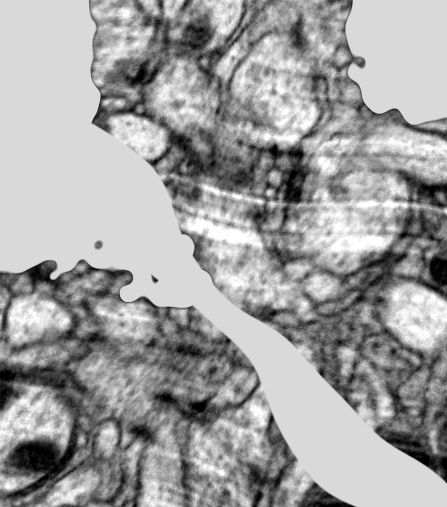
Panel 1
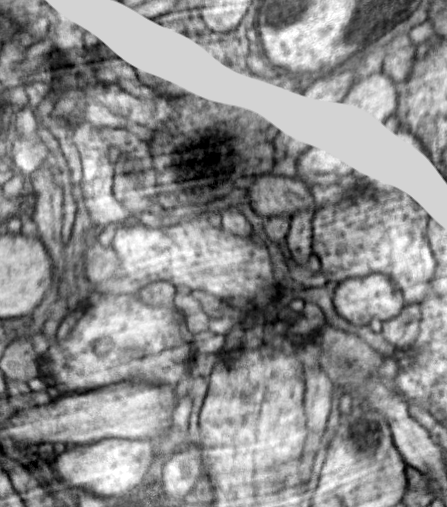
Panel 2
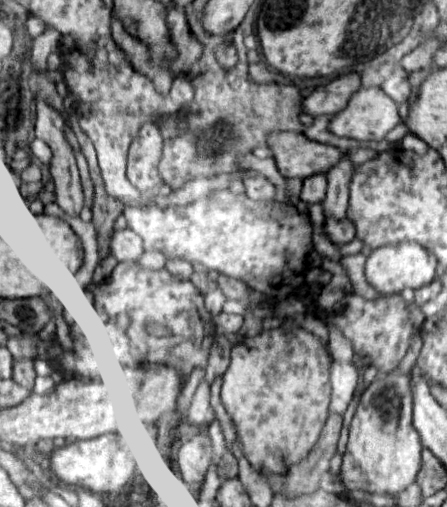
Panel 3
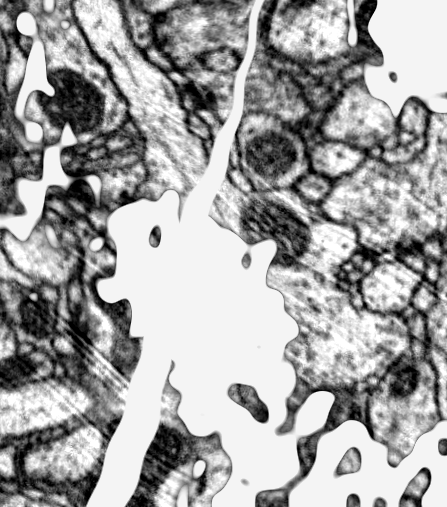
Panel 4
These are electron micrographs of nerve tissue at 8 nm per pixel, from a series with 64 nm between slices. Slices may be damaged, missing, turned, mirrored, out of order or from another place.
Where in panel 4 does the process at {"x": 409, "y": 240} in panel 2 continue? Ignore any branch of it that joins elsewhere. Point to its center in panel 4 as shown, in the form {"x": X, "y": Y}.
{"x": 403, "y": 206}

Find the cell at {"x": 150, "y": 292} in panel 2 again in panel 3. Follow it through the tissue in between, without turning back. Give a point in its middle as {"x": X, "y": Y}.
{"x": 181, "y": 271}

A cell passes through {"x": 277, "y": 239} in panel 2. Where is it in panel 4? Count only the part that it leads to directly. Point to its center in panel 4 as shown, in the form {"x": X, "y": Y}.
{"x": 314, "y": 187}

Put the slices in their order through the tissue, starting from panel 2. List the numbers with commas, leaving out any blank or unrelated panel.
2, 3, 1, 4

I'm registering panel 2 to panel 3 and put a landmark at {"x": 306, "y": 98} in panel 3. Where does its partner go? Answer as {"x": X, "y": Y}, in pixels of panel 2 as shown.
{"x": 307, "y": 89}

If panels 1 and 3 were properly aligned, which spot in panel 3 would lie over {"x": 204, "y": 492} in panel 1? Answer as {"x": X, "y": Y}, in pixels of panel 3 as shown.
{"x": 108, "y": 61}

